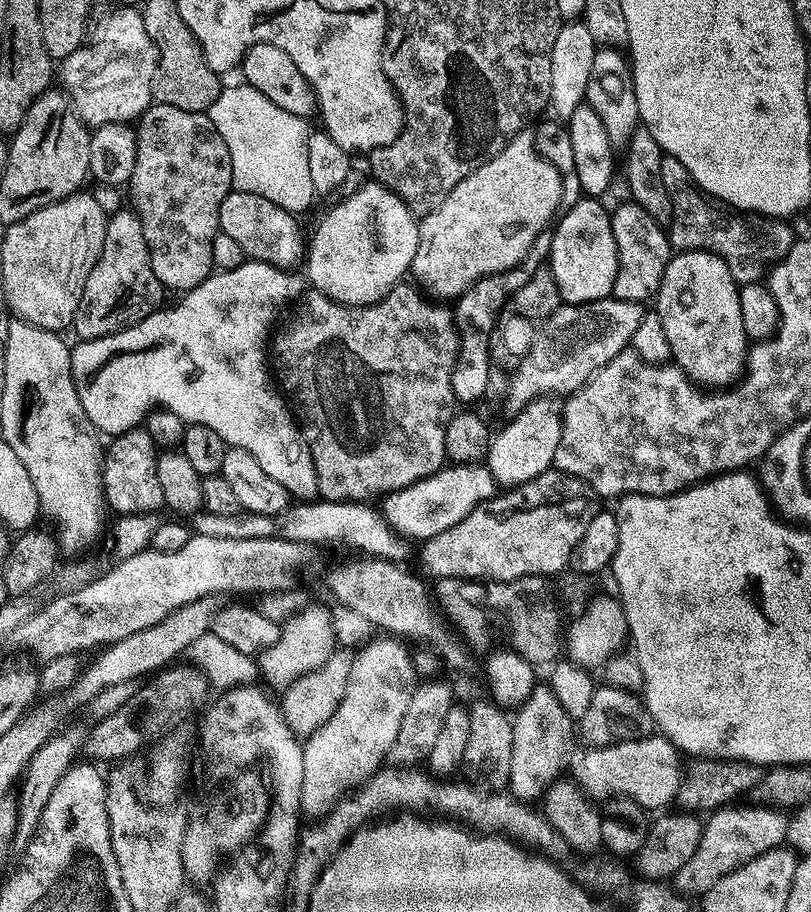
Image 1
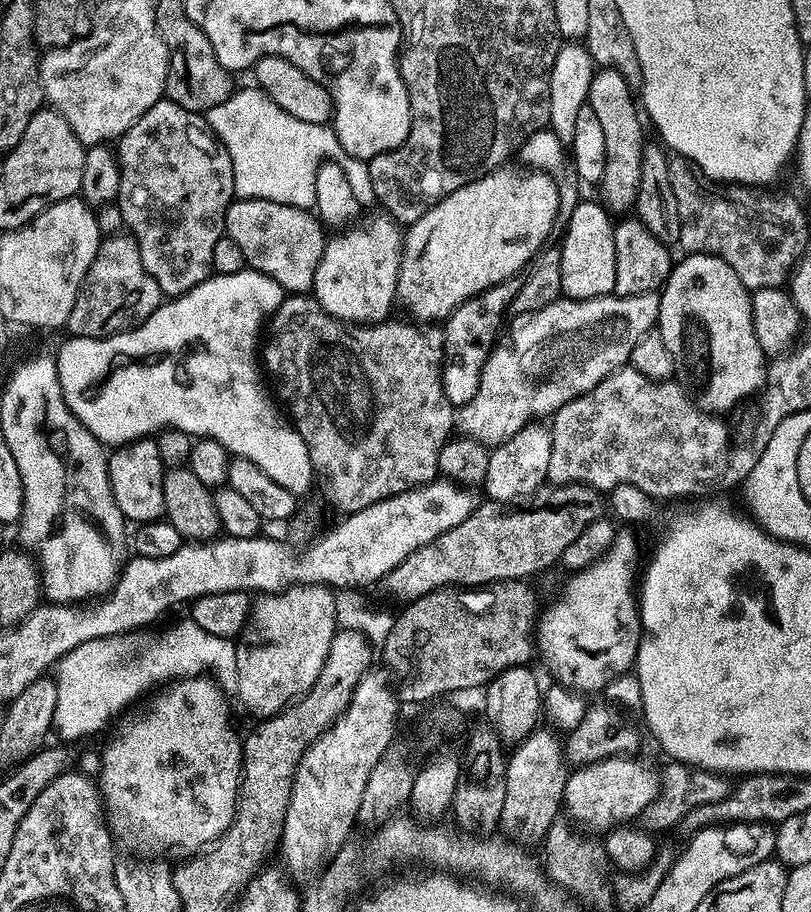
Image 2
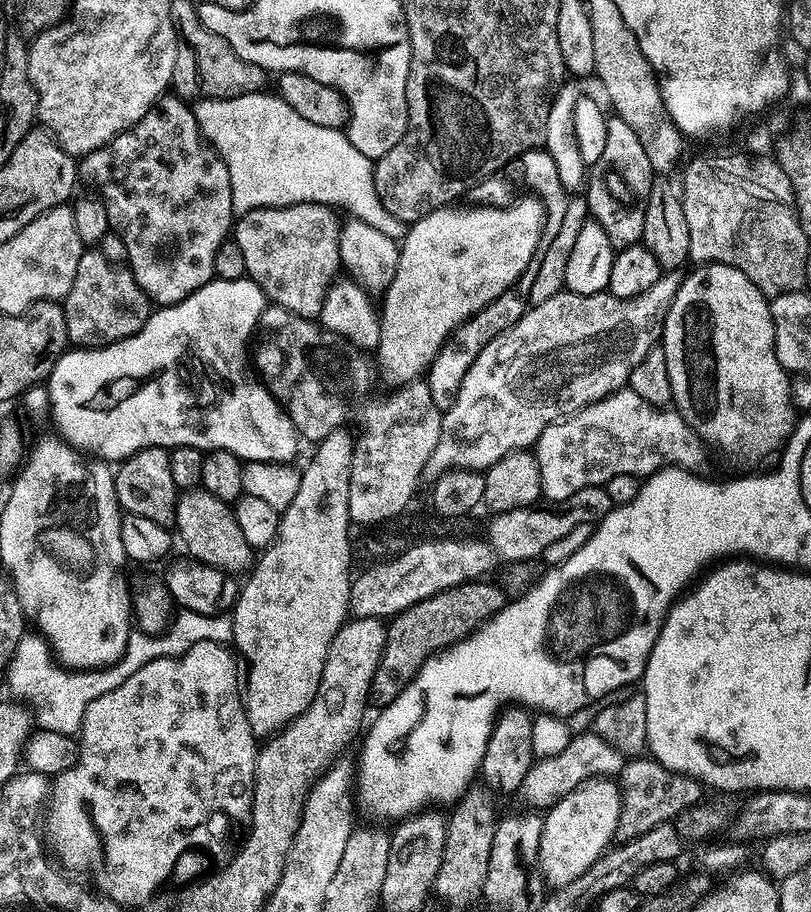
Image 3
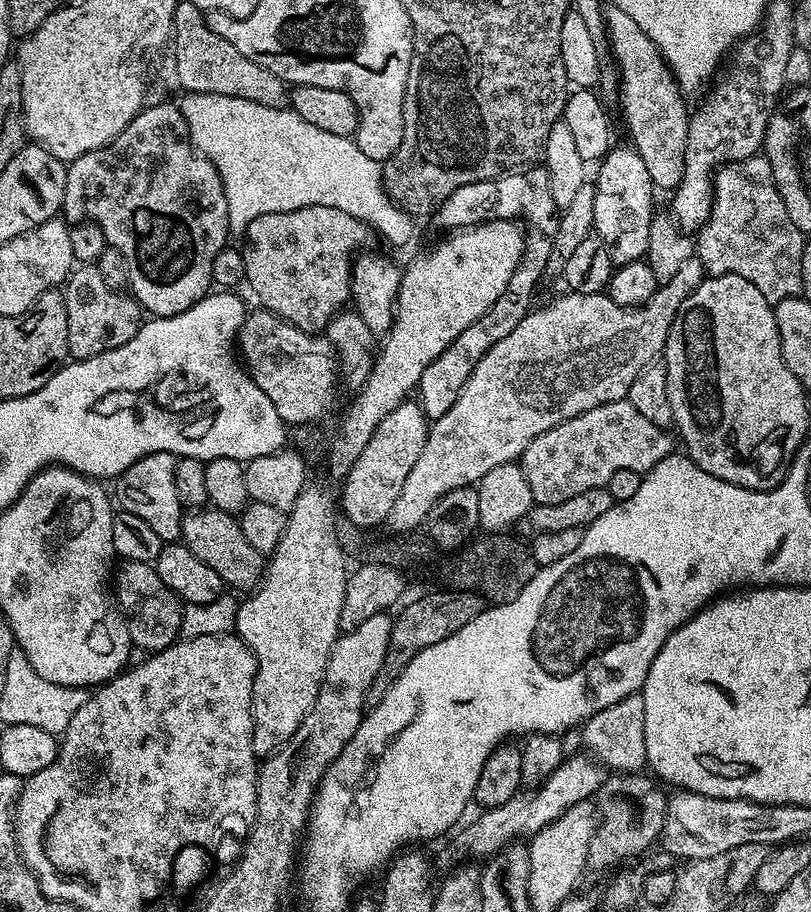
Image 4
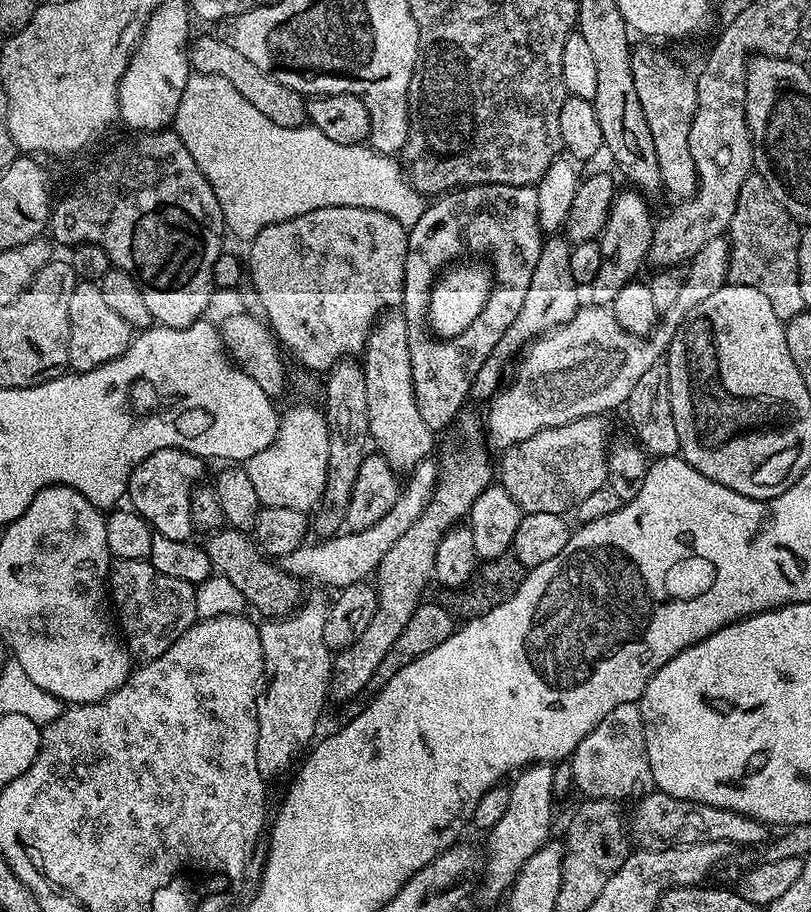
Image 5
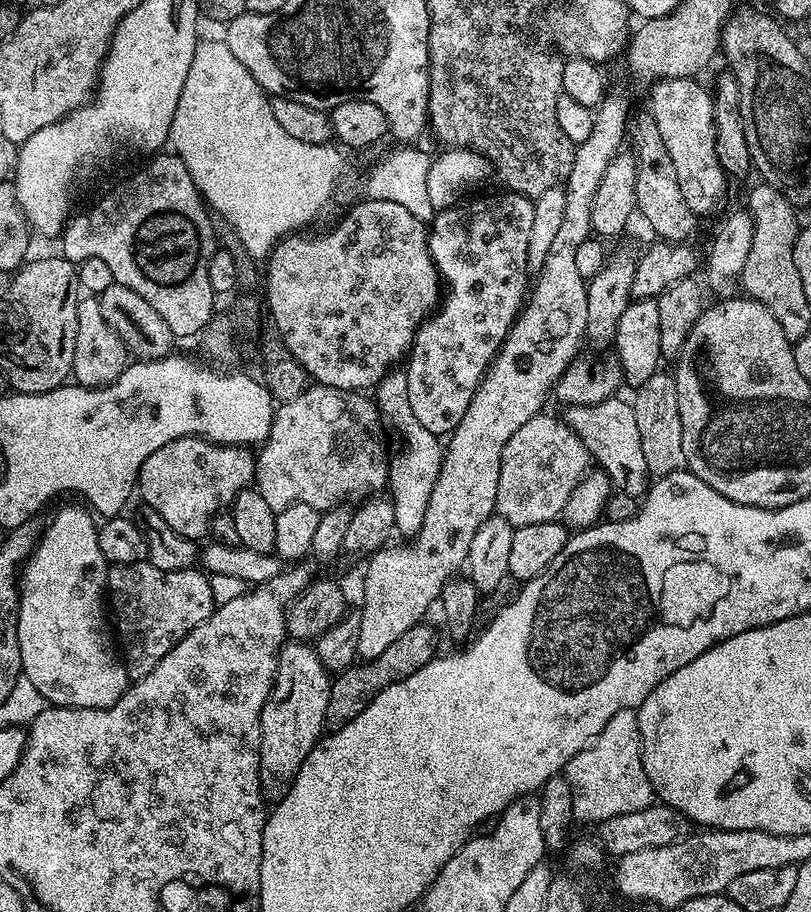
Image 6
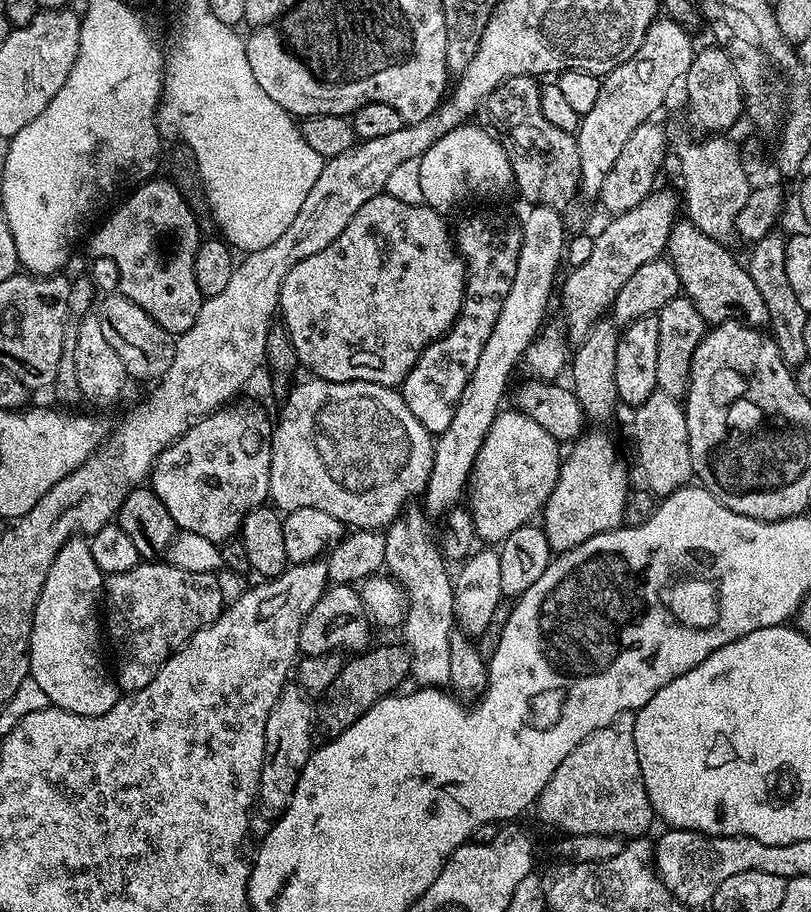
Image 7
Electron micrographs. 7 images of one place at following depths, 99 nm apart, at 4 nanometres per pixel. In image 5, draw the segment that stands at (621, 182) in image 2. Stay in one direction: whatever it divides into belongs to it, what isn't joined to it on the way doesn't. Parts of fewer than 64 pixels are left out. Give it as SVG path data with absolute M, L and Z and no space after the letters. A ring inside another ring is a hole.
M636 190L617 191L612 199L610 214L606 218L606 226L600 232L599 246L602 262L598 262L598 274L590 286L591 303L601 306L610 306L614 298L618 298L618 290L622 286L632 283L641 275L640 267L648 264L648 251L652 241L654 215L648 209L648 204L643 195Z

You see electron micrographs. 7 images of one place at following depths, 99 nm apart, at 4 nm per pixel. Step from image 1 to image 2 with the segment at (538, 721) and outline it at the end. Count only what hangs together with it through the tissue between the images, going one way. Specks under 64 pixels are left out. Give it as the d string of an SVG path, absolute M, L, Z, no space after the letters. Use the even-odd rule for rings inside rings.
M537 730L530 733L511 749L512 754L510 752L507 757L506 802L502 802L498 828L509 841L525 850L545 843L548 833L557 823L556 815L561 815L564 803L570 768L565 762L561 741L556 741L557 737L548 732Z

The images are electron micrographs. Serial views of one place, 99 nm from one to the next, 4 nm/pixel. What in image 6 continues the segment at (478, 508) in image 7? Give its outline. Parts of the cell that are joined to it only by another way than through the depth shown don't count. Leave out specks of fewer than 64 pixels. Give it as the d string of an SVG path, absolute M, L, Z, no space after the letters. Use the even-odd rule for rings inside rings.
M547 414L530 418L526 426L514 430L514 438L502 450L495 515L510 522L513 529L534 526L534 522L559 521L574 486L589 471L588 451L571 426Z

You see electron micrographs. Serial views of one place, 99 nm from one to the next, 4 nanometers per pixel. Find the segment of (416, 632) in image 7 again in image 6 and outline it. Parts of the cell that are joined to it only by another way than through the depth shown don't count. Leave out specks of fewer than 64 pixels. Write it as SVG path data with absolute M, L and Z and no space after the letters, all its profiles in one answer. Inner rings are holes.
M406 371L387 372L374 389L374 403L383 423L387 427L389 424L404 439L404 452L397 456L395 453L388 461L386 488L387 491L392 491L390 499L394 506L395 531L404 535L401 537L411 538L422 526L422 518L426 518L426 502L430 502L430 490L434 490L434 482L438 482L445 445L441 437L430 434L430 430L426 430L426 426L422 426L422 422L414 418L414 410L410 407L410 393L406 391Z

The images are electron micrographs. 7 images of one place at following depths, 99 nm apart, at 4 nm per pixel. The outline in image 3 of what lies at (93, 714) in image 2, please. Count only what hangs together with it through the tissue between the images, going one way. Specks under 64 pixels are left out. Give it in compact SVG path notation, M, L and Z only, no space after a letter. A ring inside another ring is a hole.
M177 611L167 631L152 635L139 630L129 631L126 650L118 662L109 668L67 668L56 659L52 645L39 634L25 634L18 642L11 660L6 666L8 671L8 688L17 701L28 703L34 711L34 720L41 729L54 731L75 737L80 731L86 708L90 702L102 698L102 694L110 694L110 690L118 690L130 674L142 670L146 662L154 662L167 656L186 654L198 642L212 642L227 645L232 638L232 617L206 616L193 612Z

